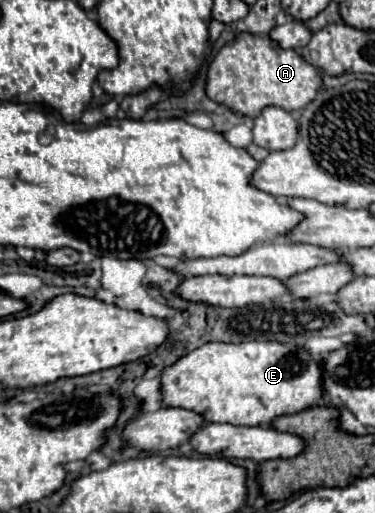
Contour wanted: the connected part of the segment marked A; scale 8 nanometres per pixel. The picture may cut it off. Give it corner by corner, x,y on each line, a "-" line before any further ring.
241,32
233,42
225,44
209,64
207,96
229,106
233,112
255,118
267,106
279,106
287,112
303,110
315,100
321,82
321,70
309,64
297,50
279,48
269,36

